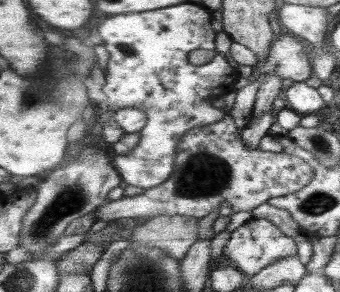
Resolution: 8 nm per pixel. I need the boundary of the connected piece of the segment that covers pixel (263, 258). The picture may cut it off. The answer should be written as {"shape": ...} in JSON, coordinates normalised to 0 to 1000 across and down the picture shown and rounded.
{"shape":[[[738,747],[709,777],[697,777],[679,795],[674,822],[656,846],[656,880],[650,897],[662,897],[726,945],[762,935],[774,914],[809,901],[826,880],[856,880],[874,866],[874,829],[844,812],[818,777],[785,747]]]}

